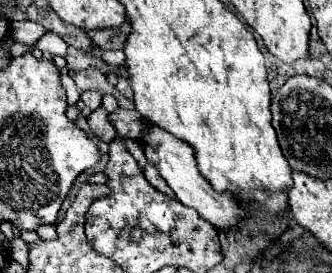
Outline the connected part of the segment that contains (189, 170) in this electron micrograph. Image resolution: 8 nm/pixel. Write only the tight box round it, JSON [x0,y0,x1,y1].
[138,124,244,228]

